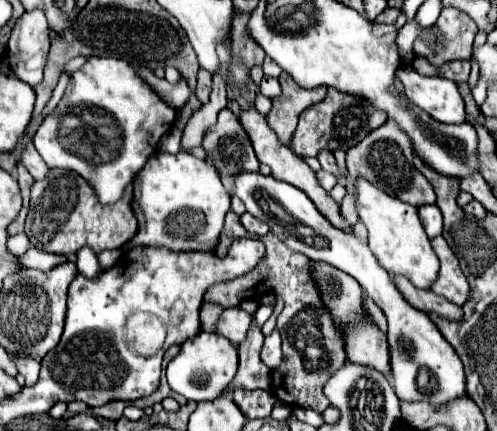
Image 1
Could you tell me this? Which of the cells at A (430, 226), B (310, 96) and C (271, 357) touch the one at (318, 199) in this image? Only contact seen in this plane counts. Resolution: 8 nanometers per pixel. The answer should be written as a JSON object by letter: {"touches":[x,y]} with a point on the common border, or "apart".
{"A":"apart","B":{"touches":[275,133]},"C":"apart"}

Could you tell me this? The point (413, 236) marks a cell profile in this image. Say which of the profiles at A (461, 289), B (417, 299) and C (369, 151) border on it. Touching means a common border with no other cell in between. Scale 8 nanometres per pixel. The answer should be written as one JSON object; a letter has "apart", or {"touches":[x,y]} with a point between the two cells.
{"A":{"touches":[438,259]},"B":{"touches":[411,281]},"C":{"touches":[385,191]}}

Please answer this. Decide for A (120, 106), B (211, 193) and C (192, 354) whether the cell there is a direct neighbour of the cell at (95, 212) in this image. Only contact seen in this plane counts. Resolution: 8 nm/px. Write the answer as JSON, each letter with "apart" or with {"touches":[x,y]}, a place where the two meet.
{"A":{"touches":[90,186]},"B":{"touches":[131,239]},"C":"apart"}

